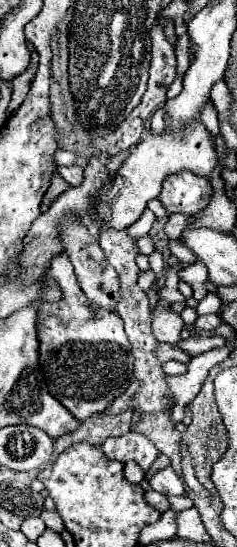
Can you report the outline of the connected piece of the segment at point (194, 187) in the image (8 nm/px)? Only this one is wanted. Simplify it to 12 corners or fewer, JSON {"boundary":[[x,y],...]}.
{"boundary":[[192,171],[168,175],[158,195],[168,213],[196,215],[212,187]]}

